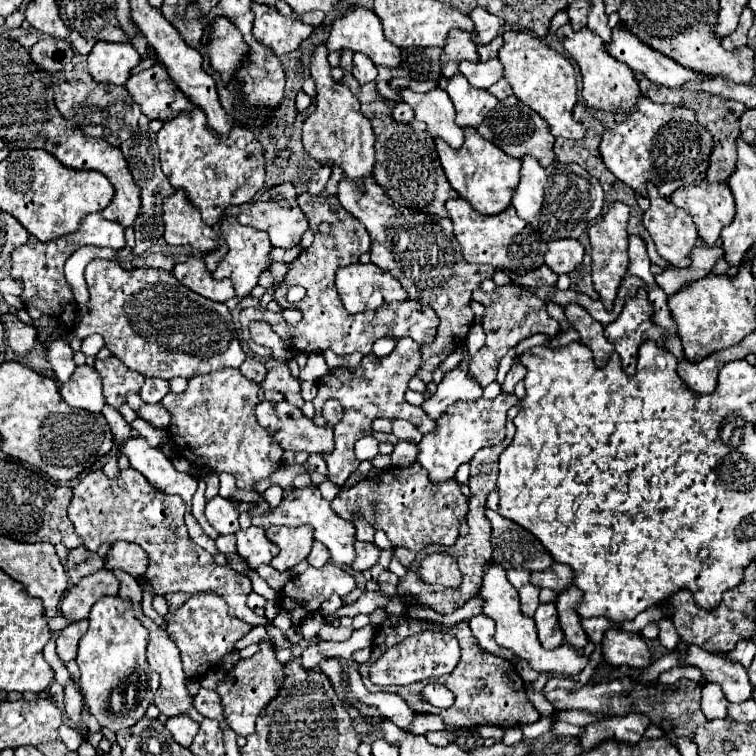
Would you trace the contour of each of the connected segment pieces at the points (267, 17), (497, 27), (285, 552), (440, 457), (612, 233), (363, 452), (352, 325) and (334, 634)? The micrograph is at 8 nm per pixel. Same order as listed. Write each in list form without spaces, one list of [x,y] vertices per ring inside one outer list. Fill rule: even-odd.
[[[252,2],[252,12],[256,14],[252,28],[254,38],[268,46],[278,58],[294,52],[314,30],[314,26],[308,26],[298,18],[282,16],[276,6]]]
[[[474,8],[470,12],[470,18],[474,22],[474,30],[476,30],[476,36],[474,36],[474,42],[476,44],[486,44],[490,42],[494,36],[500,34],[500,30],[504,28],[504,22],[492,14],[488,14],[484,8]]]
[[[270,526],[266,530],[266,538],[280,548],[280,554],[270,562],[280,572],[290,570],[298,562],[302,562],[310,554],[314,542],[310,526],[298,526],[298,528]]]
[[[501,393],[492,400],[481,398],[476,401],[450,404],[448,410],[438,420],[436,434],[424,436],[418,444],[418,462],[430,472],[430,480],[434,484],[440,484],[440,482],[454,478],[458,466],[464,462],[470,462],[472,456],[480,448],[500,444],[504,440],[504,432],[506,432],[504,424],[506,424],[507,412],[516,405],[517,401],[514,394]]]
[[[612,204],[608,212],[594,224],[590,226],[590,244],[592,244],[592,282],[596,292],[600,294],[600,300],[606,310],[612,310],[618,286],[624,280],[624,274],[628,272],[628,218],[630,218],[630,208],[626,204]]]
[[[364,436],[362,440],[358,440],[356,456],[360,456],[360,460],[372,460],[376,454],[378,454],[378,440],[374,436]]]
[[[304,192],[302,196],[298,196],[298,202],[304,202],[304,212],[308,214],[310,220],[310,228],[316,230],[316,240],[310,248],[302,250],[302,254],[290,262],[288,266],[288,282],[282,284],[276,292],[274,292],[274,300],[282,306],[282,308],[296,308],[294,304],[290,304],[286,300],[286,290],[288,286],[304,286],[306,288],[306,296],[298,302],[298,310],[302,312],[302,320],[298,324],[288,324],[280,314],[276,312],[268,312],[262,308],[246,308],[240,312],[240,322],[242,322],[242,332],[244,332],[244,340],[250,346],[250,350],[258,356],[270,356],[270,350],[258,344],[252,344],[250,340],[250,322],[262,320],[268,322],[274,332],[288,342],[290,348],[298,350],[298,352],[324,352],[324,350],[334,350],[338,356],[350,354],[354,350],[369,354],[372,345],[378,338],[384,336],[403,338],[410,337],[418,344],[432,344],[436,338],[436,328],[438,328],[438,316],[436,312],[428,306],[428,304],[420,304],[420,302],[390,302],[382,308],[378,308],[376,312],[363,312],[358,314],[348,314],[346,308],[340,302],[340,296],[336,292],[334,286],[334,274],[338,270],[338,266],[348,266],[352,262],[358,262],[360,254],[370,250],[370,236],[364,228],[364,224],[360,220],[356,220],[354,216],[350,216],[350,212],[346,212],[342,208],[342,204],[338,202],[338,198],[322,198],[322,196],[310,196],[308,192]],[[320,222],[328,222],[332,226],[330,234],[318,234],[318,224]]]
[[[324,624],[318,630],[318,638],[320,640],[332,640],[332,642],[344,642],[350,638],[352,634],[352,626],[334,626],[334,624]]]

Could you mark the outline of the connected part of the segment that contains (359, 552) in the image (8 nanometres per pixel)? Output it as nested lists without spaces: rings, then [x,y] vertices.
[[[356,542],[354,552],[356,552],[356,558],[354,558],[354,564],[350,564],[350,568],[356,570],[356,572],[364,572],[364,570],[368,570],[368,568],[372,568],[376,564],[380,548],[376,548],[374,544]]]

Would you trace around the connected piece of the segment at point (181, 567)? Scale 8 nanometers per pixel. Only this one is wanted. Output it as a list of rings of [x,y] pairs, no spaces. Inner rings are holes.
[[[126,468],[118,478],[110,480],[102,470],[86,474],[74,488],[74,496],[68,508],[68,518],[72,520],[78,536],[84,546],[92,552],[98,550],[100,544],[114,544],[116,540],[126,540],[138,544],[148,554],[148,570],[146,578],[154,586],[154,592],[164,596],[170,592],[186,592],[186,594],[218,594],[224,598],[228,606],[228,614],[236,616],[248,624],[262,624],[266,629],[268,620],[256,616],[248,606],[246,598],[252,590],[252,584],[246,576],[236,574],[228,564],[214,564],[212,554],[200,548],[190,540],[186,524],[184,524],[184,502],[180,496],[170,496],[164,492],[156,492],[150,482],[136,470]]]

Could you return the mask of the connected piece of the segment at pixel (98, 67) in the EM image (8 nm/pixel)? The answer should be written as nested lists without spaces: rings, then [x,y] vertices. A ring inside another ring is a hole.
[[[98,42],[88,54],[88,72],[96,82],[110,82],[124,86],[130,78],[132,68],[140,64],[140,54],[134,46],[114,44],[114,42]]]

